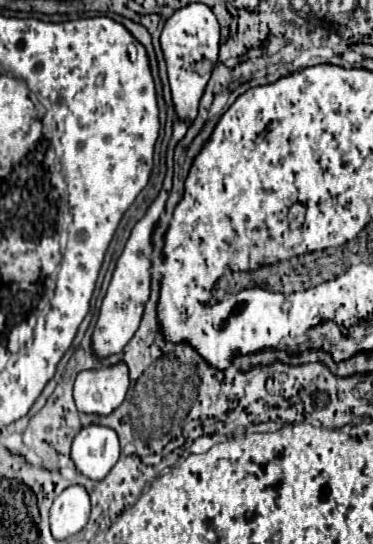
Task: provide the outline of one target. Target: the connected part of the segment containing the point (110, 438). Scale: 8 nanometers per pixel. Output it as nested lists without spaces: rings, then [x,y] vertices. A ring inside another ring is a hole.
[[[103,425],[85,427],[71,447],[71,461],[77,471],[93,481],[107,477],[111,467],[119,459],[119,439],[117,433]]]

